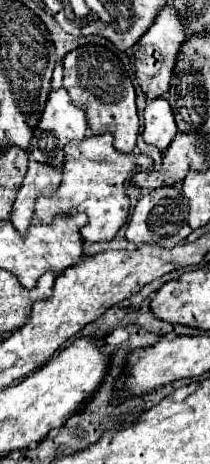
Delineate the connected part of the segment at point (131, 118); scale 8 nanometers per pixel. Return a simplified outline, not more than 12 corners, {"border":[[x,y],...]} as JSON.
{"border":[[88,43],[64,57],[64,87],[90,133],[134,151],[136,91],[120,57]]}

